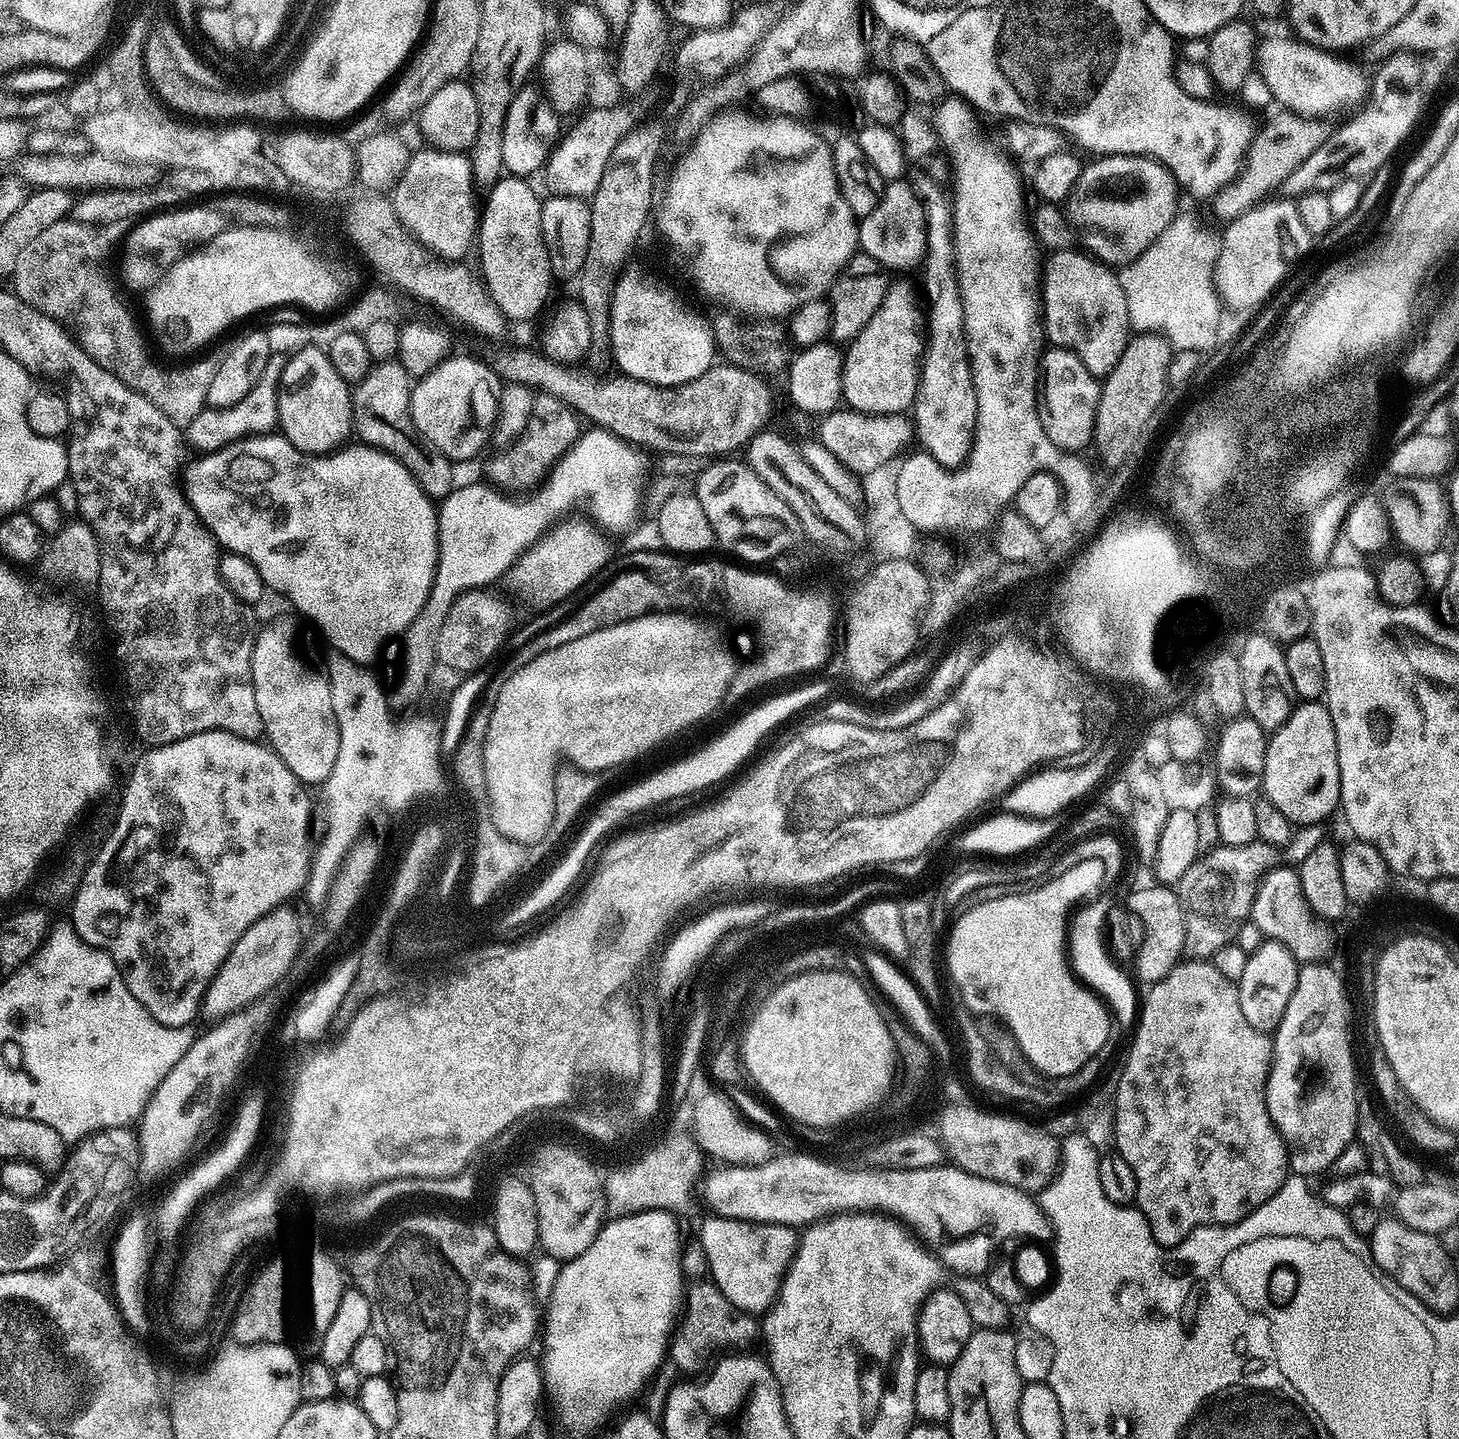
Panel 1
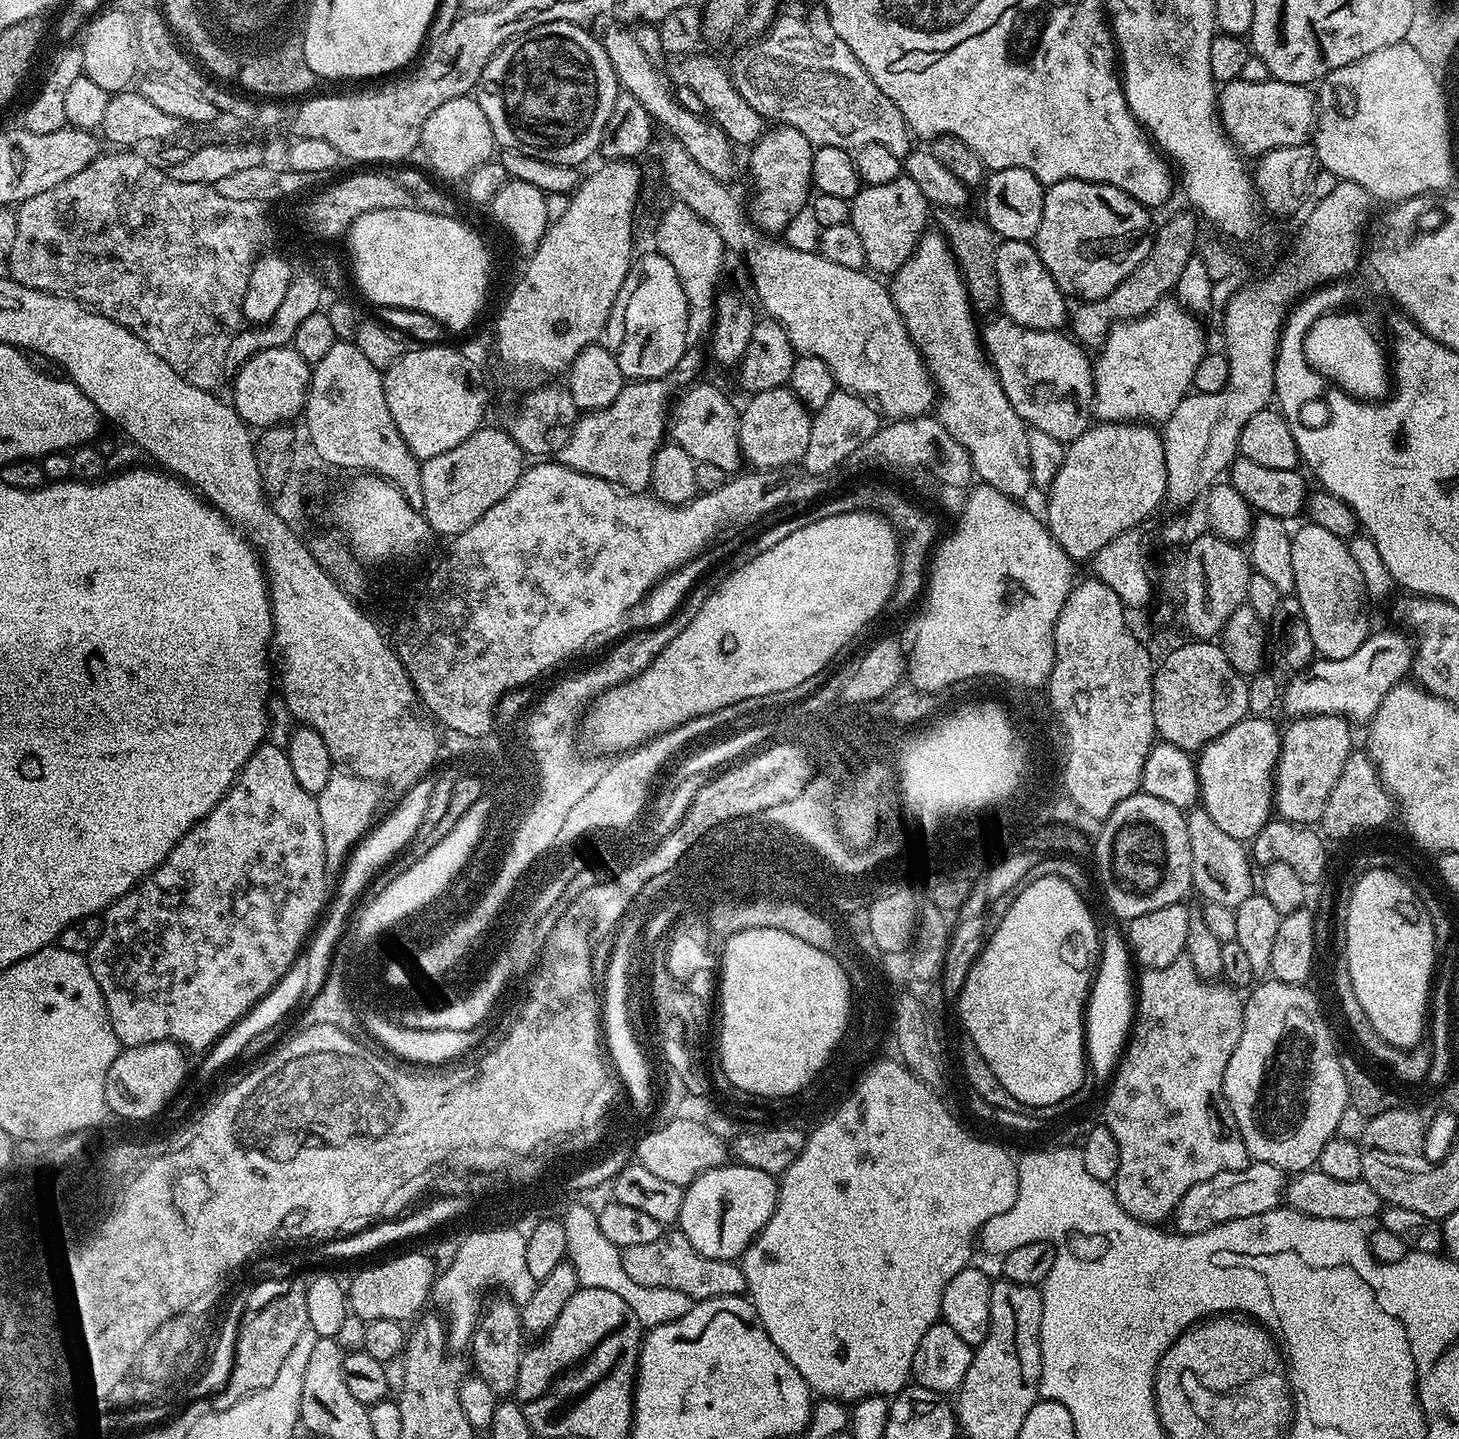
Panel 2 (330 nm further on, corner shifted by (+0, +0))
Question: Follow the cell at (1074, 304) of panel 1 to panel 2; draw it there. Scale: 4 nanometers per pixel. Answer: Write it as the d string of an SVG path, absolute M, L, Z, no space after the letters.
M1001 240L998 246L997 268L999 307L1003 315L1018 326L1034 330L1054 332L1065 327L1070 316L1069 301L1063 290L1054 282L1054 278L1050 278L1050 270L1046 270L1042 258L1038 258L1035 243L1026 240Z

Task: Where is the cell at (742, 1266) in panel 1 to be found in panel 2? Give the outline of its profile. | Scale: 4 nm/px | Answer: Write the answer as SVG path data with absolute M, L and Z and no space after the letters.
M729 1162L721 1168L706 1170L698 1178L694 1178L683 1191L678 1228L686 1234L686 1238L690 1238L690 1246L694 1246L694 1250L698 1250L698 1254L706 1258L739 1261L774 1214L778 1180L777 1177L766 1174L766 1170L754 1170L745 1164Z

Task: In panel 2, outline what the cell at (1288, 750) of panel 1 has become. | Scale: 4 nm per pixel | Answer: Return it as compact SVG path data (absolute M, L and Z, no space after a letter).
M1252 716L1237 722L1221 736L1214 738L1198 752L1196 772L1200 775L1200 800L1202 807L1214 818L1221 830L1230 838L1251 842L1263 830L1274 812L1274 777L1280 753L1281 729L1271 724L1271 719Z

